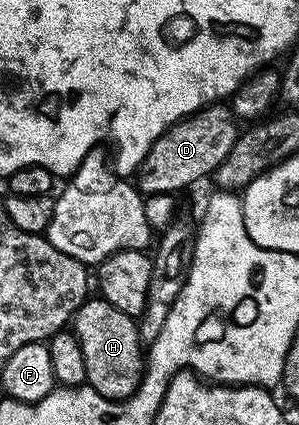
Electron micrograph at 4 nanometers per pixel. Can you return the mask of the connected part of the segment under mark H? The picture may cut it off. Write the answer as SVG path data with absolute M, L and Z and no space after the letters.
M88 298L75 312L73 331L85 358L87 384L94 392L110 400L124 400L139 389L145 371L145 348L132 316L109 306L102 298Z

